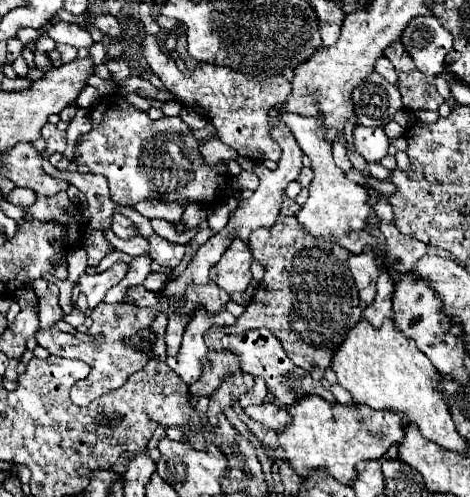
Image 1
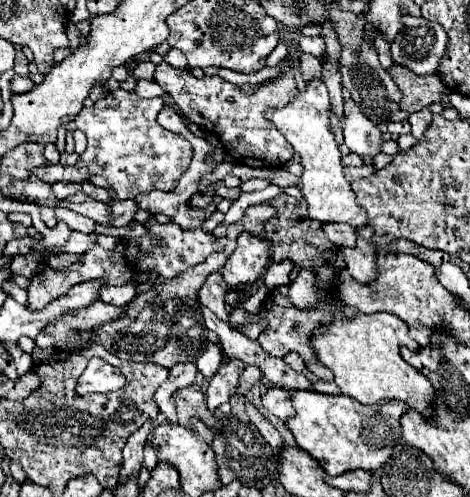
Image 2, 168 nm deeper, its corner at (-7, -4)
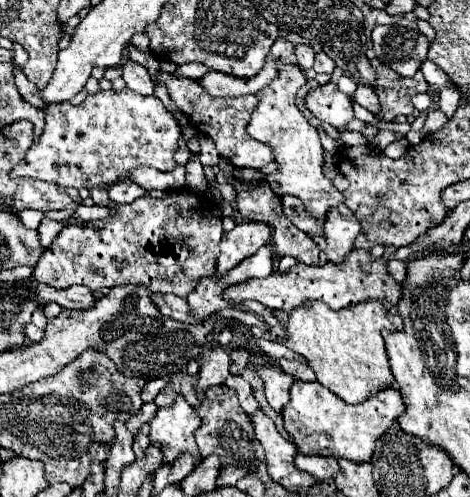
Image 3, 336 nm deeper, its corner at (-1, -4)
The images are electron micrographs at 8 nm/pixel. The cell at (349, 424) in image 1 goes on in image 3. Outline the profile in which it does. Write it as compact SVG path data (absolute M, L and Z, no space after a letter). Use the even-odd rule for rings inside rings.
M294 381L290 389L290 401L282 409L284 429L290 439L304 455L318 453L322 457L350 459L354 463L368 463L376 449L376 441L384 435L398 415L404 411L404 401L396 389L380 391L378 395L366 399L366 403L348 405L330 389L320 383Z

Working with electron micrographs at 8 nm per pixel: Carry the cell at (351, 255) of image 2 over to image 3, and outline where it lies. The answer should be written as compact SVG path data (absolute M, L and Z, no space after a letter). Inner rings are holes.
M342 203L330 209L328 219L324 223L326 235L326 257L332 263L342 263L342 259L354 249L354 239L358 237L362 225L354 219L354 213Z

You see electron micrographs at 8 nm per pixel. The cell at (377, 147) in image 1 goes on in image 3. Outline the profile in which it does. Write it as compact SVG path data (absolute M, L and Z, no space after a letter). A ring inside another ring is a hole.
M334 81L316 87L306 97L306 107L322 121L336 129L344 129L354 119L354 109L350 99L336 87Z

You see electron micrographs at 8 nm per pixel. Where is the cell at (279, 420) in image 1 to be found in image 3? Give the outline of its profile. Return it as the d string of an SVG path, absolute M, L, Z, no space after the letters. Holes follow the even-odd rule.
M266 363L264 367L260 367L258 375L264 381L264 395L270 403L270 407L280 413L288 401L288 391L290 391L294 379L290 375L286 375L278 365L272 365L272 363Z

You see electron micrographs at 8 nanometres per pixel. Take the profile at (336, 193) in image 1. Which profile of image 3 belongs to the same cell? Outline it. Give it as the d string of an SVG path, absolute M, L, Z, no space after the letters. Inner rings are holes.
M278 63L278 77L256 97L260 99L258 107L252 113L252 121L248 125L248 133L268 143L274 149L276 163L280 165L274 175L268 175L266 181L278 195L294 195L298 197L306 213L318 221L326 221L326 215L330 213L330 207L336 207L338 203L344 203L344 195L332 185L332 181L324 173L324 147L320 143L316 127L302 115L302 111L296 105L298 91L308 83L306 75L300 71L298 65L282 65Z

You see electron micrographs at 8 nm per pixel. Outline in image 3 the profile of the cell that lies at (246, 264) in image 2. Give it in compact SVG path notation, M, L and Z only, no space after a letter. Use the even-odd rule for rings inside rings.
M252 221L238 223L220 241L218 273L226 275L226 271L234 269L240 261L254 255L260 247L264 247L268 239L270 239L270 227L266 223L252 223Z

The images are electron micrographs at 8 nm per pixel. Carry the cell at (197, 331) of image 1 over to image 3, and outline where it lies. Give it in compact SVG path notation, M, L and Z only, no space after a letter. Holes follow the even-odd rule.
M154 379L154 381L148 381L146 387L144 387L144 391L142 391L142 399L144 399L144 401L152 401L152 399L158 395L158 391L166 387L166 383L168 383L168 379Z

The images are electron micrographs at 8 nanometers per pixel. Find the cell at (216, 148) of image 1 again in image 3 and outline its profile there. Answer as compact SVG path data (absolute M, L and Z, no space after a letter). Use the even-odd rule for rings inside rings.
M116 183L114 187L110 187L108 195L110 195L110 199L112 199L114 203L126 205L126 203L132 203L134 199L146 197L148 191L142 189L142 187L136 185L136 183Z

